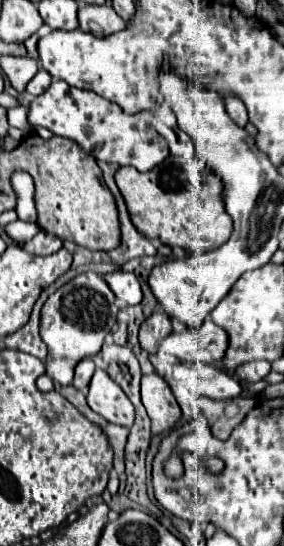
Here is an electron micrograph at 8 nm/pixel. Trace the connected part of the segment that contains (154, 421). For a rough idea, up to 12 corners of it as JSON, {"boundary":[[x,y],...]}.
{"boundary":[[141,376],[141,400],[151,432],[163,434],[181,418],[167,382]]}

